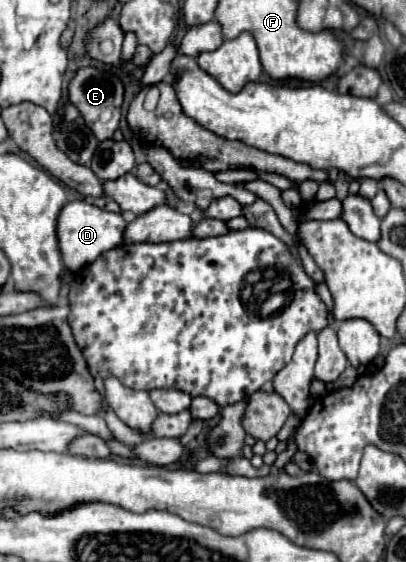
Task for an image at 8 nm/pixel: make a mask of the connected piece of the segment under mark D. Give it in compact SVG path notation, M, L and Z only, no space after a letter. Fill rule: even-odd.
M76 199L66 203L56 221L56 237L58 237L58 247L62 253L62 261L68 269L82 269L96 261L102 253L118 247L124 243L122 235L126 229L126 221L120 213L110 213L106 209L98 209L92 203L86 203L84 199Z

